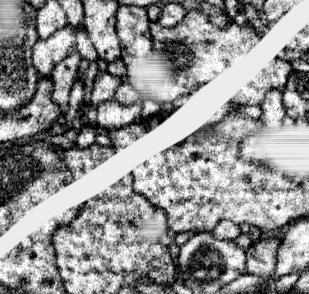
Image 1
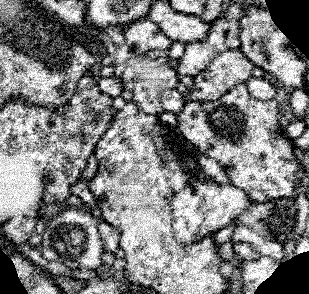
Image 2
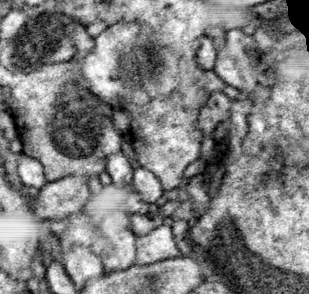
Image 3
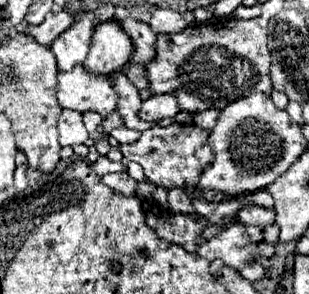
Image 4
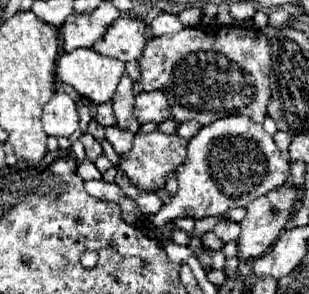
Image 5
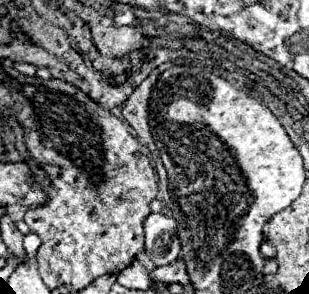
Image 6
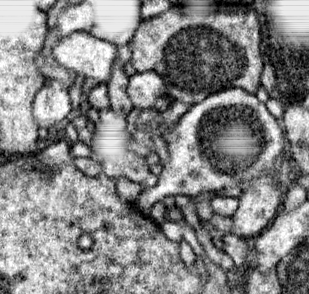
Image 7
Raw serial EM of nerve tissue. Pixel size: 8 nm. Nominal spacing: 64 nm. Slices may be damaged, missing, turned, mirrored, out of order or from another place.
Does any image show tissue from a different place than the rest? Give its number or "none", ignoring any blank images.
6

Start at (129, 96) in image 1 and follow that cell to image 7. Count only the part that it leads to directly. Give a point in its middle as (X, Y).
(147, 90)

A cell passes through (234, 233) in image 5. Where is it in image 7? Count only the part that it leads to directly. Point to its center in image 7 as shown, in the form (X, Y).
(223, 206)

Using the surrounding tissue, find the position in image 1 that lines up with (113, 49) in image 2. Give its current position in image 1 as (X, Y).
(54, 119)

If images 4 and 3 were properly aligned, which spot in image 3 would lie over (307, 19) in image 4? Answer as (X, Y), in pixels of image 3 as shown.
(4, 37)

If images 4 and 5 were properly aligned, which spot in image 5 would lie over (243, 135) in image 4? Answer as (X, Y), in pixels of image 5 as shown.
(226, 152)

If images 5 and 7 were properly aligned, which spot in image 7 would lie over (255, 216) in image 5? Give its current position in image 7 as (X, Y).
(252, 190)

